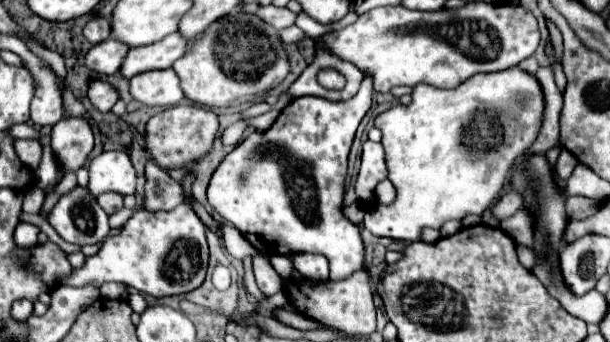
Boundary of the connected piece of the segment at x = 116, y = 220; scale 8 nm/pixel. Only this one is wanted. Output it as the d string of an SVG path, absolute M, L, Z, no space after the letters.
M124 207L122 211L110 215L110 227L112 227L112 229L120 229L120 227L124 227L124 223L126 223L134 213L136 213L136 209L128 209L128 207Z

